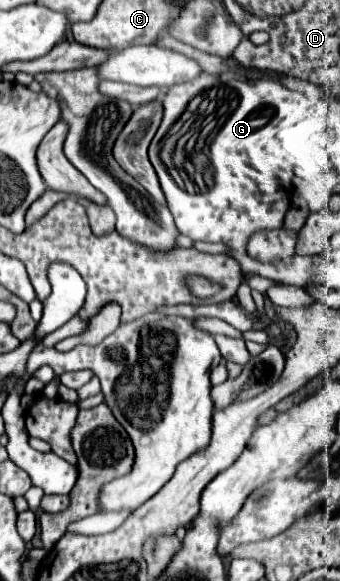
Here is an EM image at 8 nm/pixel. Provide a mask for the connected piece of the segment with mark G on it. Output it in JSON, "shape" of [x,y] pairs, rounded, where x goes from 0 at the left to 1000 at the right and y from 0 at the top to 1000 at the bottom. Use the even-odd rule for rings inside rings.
{"shape":[[[597,124],[585,134],[574,134],[574,141],[538,141],[526,148],[503,148],[497,158],[479,169],[479,207],[474,217],[438,251],[438,275],[468,303],[474,324],[485,330],[497,361],[515,375],[515,389],[532,403],[556,406],[562,413],[597,413],[597,417],[650,417],[662,423],[674,423],[674,437],[703,451],[715,468],[738,468],[738,472],[762,472],[797,482],[826,482],[844,489],[874,489],[874,492],[897,492],[903,478],[915,478],[915,451],[926,451],[926,444],[938,441],[868,441],[868,458],[844,458],[844,465],[803,465],[803,458],[774,458],[768,451],[750,451],[744,444],[726,441],[721,423],[732,406],[750,396],[768,392],[821,392],[832,386],[838,365],[856,355],[856,341],[862,341],[862,289],[850,286],[850,279],[832,272],[832,255],[826,244],[815,238],[815,227],[838,217],[856,217],[868,210],[879,210],[879,200],[891,193],[885,186],[891,179],[891,165],[874,158],[844,155],[826,141],[803,141],[803,138],[726,138],[726,134],[703,134],[703,131],[621,131],[609,124]],[[597,162],[603,169],[626,169],[621,162],[632,162],[632,179],[626,172],[615,172],[615,200],[603,207],[621,210],[626,217],[626,231],[621,241],[603,241],[597,255],[615,255],[615,282],[621,282],[621,306],[626,306],[626,320],[615,320],[609,327],[585,330],[585,334],[562,334],[556,327],[538,327],[538,320],[526,320],[526,313],[515,313],[515,306],[503,306],[503,299],[491,299],[491,275],[479,275],[474,258],[479,248],[468,248],[474,241],[485,241],[497,220],[532,203],[532,196],[550,189],[556,176]]]}

